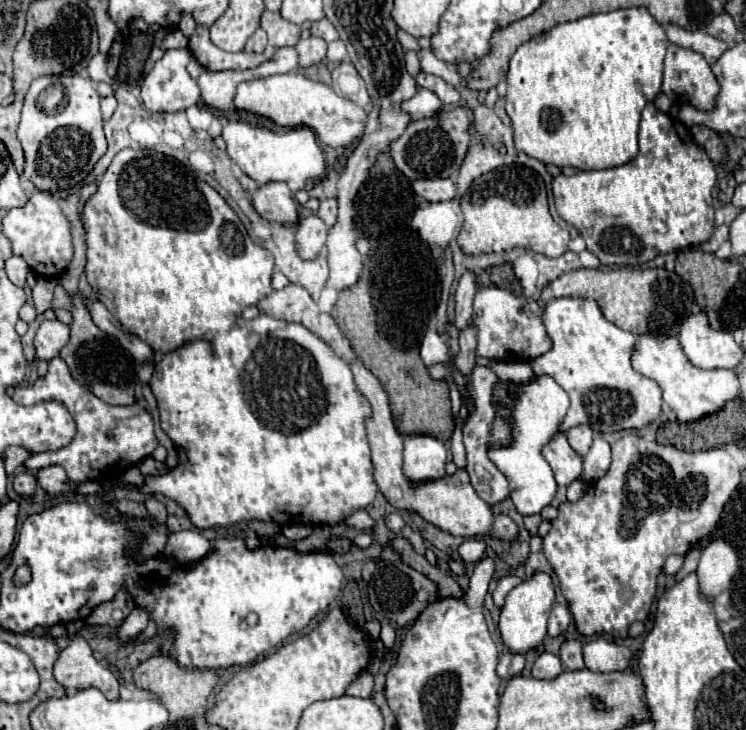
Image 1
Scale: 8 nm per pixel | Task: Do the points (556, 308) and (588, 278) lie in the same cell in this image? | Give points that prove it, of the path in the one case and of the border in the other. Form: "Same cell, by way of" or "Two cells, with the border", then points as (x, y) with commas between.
Two cells, with the border (542, 303), (550, 301), (552, 298), (570, 296), (594, 299), (601, 306), (603, 315), (611, 323), (617, 325), (619, 329), (624, 329), (638, 336)

